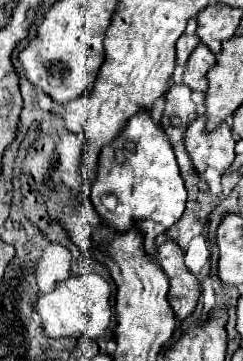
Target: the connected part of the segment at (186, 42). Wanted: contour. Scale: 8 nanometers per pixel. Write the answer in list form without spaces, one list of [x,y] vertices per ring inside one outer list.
[[[191,18],[191,20],[187,22],[187,28],[185,28],[183,36],[177,40],[177,64],[179,64],[179,66],[185,66],[189,54],[191,54],[193,48],[199,44],[199,38],[197,38],[197,34],[195,34],[195,26],[197,26],[197,20]]]

